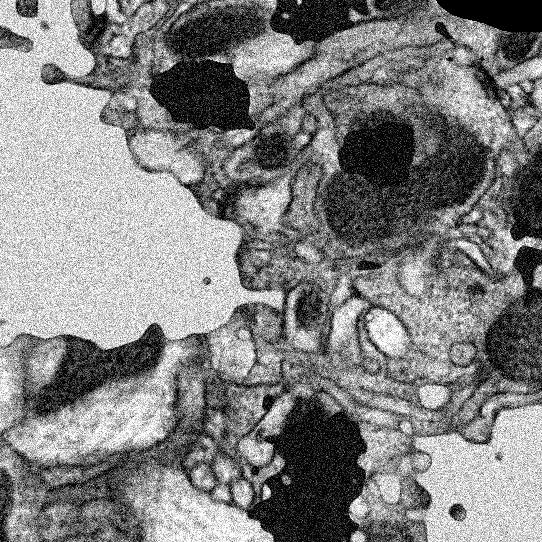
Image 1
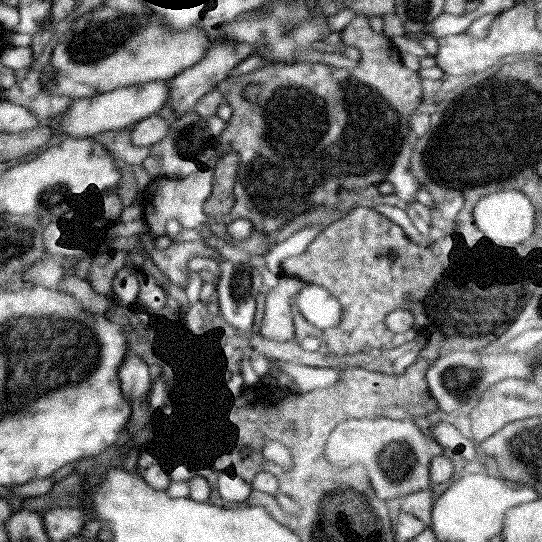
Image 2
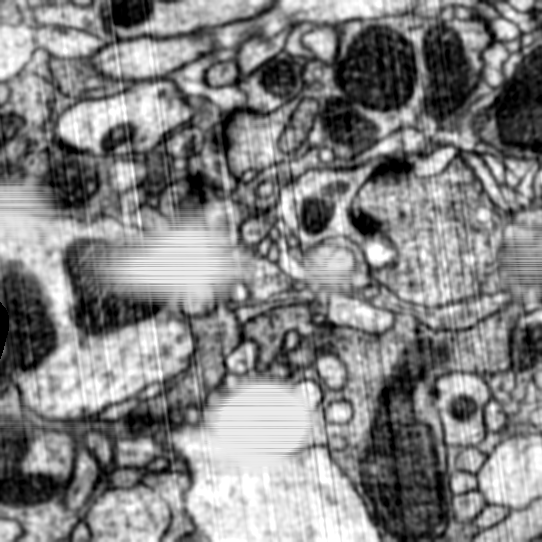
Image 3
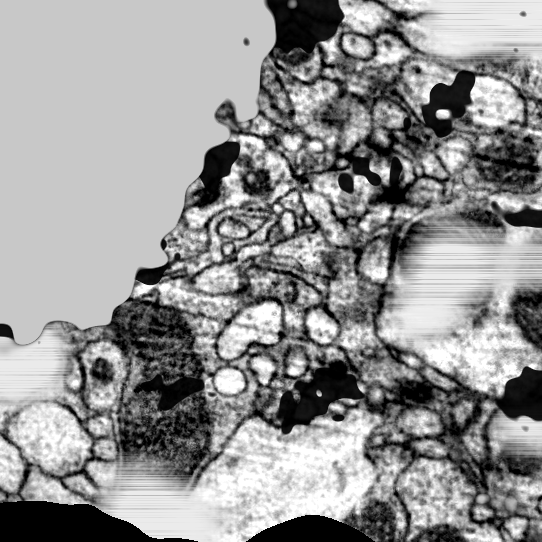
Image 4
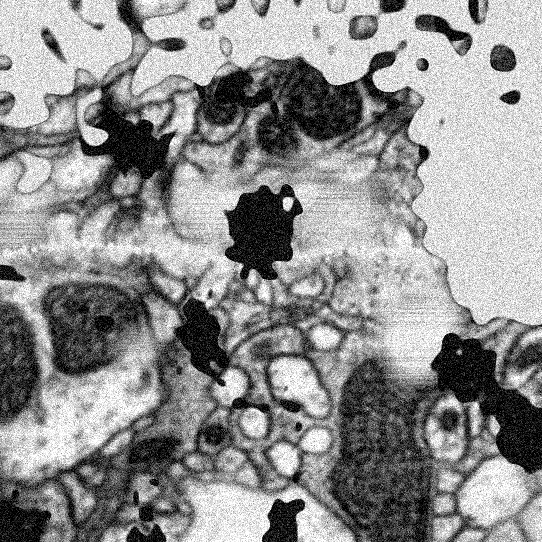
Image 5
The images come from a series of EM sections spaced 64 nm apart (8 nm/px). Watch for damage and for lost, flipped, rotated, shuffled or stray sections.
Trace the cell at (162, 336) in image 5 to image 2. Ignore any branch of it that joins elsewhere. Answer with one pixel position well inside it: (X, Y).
(133, 372)

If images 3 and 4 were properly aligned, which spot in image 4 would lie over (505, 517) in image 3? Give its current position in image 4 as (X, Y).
(60, 483)

